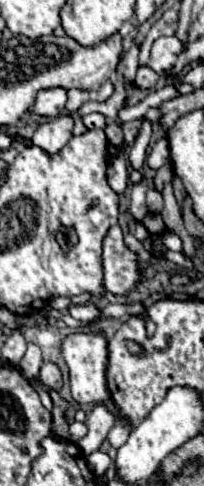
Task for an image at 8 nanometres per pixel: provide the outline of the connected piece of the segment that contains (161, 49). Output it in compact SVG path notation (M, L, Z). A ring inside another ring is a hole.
M162 36L156 38L150 50L150 60L148 66L154 72L166 72L170 66L174 66L174 62L178 60L178 54L184 50L184 44L176 38L176 36Z

